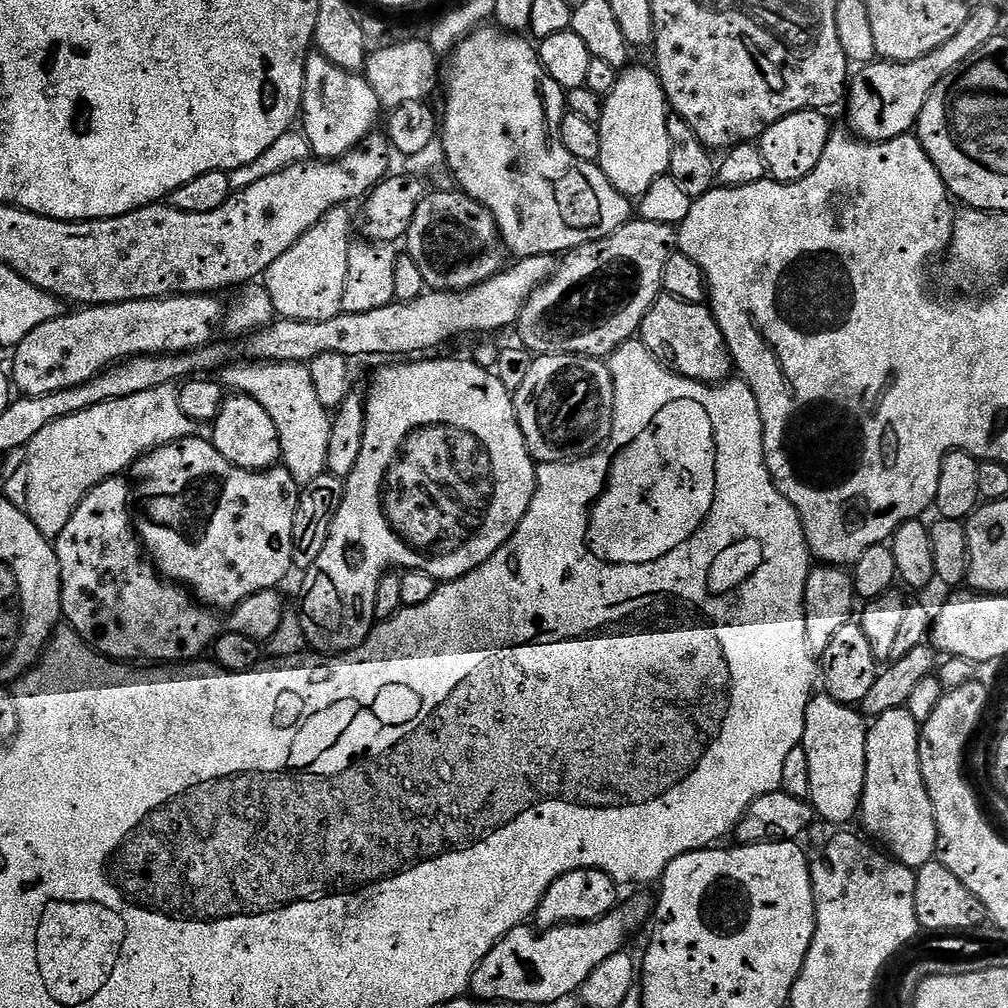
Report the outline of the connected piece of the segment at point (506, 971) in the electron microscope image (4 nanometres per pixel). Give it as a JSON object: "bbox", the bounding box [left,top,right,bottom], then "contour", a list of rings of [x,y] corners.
{"bbox":[470,900,650,1005],"contour":[[[628,900],[607,912],[602,918],[591,920],[585,924],[560,924],[557,928],[545,928],[537,930],[532,926],[521,926],[510,930],[510,934],[503,936],[482,958],[482,962],[476,965],[470,992],[477,1000],[487,1000],[489,1005],[496,1004],[552,1004],[555,1000],[564,1000],[568,995],[579,993],[580,988],[610,958],[610,954],[618,954],[625,951],[628,939],[635,934],[636,928],[644,924],[644,919],[649,919],[650,904],[644,900]]]}

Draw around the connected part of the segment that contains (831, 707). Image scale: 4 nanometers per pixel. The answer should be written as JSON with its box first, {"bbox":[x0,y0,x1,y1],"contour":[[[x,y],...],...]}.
{"bbox":[802,694,869,826],"contour":[[[827,694],[813,695],[806,706],[802,746],[810,762],[808,800],[813,813],[828,824],[848,826],[857,819],[866,782],[866,742],[869,725],[855,707],[839,704]]]}

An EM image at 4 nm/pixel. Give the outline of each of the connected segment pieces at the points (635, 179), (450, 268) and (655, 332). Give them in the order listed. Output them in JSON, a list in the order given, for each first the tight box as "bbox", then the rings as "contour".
[{"bbox":[598,66,670,198],"contour":[[[629,66],[617,75],[614,90],[610,95],[603,97],[603,101],[604,109],[598,125],[602,142],[598,163],[614,190],[618,190],[623,196],[638,198],[646,194],[646,190],[650,190],[650,186],[654,186],[657,178],[665,175],[670,166],[670,105],[664,97],[664,87],[660,85],[660,77],[651,67]]]},{"bbox":[407,190,506,292],"contour":[[[432,190],[424,195],[414,210],[407,244],[407,256],[418,262],[425,285],[433,292],[473,288],[498,274],[506,264],[506,249],[494,218],[474,198],[459,190]]]},{"bbox":[638,294,734,386],"contour":[[[661,294],[650,306],[646,318],[642,318],[638,338],[658,363],[687,380],[719,386],[733,375],[734,365],[726,338],[707,303],[691,304]]]}]

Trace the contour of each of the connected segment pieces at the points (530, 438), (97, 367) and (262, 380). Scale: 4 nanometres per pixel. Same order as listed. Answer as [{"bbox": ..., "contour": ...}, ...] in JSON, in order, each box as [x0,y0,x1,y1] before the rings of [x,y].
[{"bbox":[512,356,614,464],"contour":[[[536,356],[530,375],[512,397],[518,426],[526,438],[532,459],[540,464],[563,464],[581,456],[590,456],[608,439],[614,410],[614,382],[603,359],[594,356]]]},{"bbox":[10,294,226,396],"contour":[[[212,294],[195,296],[166,296],[158,300],[127,300],[121,304],[97,304],[84,306],[79,310],[54,318],[38,330],[30,330],[22,342],[15,345],[10,367],[10,379],[17,393],[24,396],[41,396],[57,392],[70,386],[78,386],[90,378],[94,378],[105,368],[117,362],[123,362],[129,356],[163,356],[178,352],[192,352],[203,348],[213,339],[212,331],[222,324],[226,308],[216,301]]]},{"bbox":[222,363,332,486],"contour":[[[243,363],[225,367],[222,372],[223,383],[233,393],[254,398],[254,402],[258,402],[258,406],[262,406],[262,410],[266,410],[266,414],[274,418],[274,426],[280,439],[282,467],[301,486],[325,475],[332,416],[329,409],[318,402],[318,381],[313,378],[311,367],[308,364]]]}]

